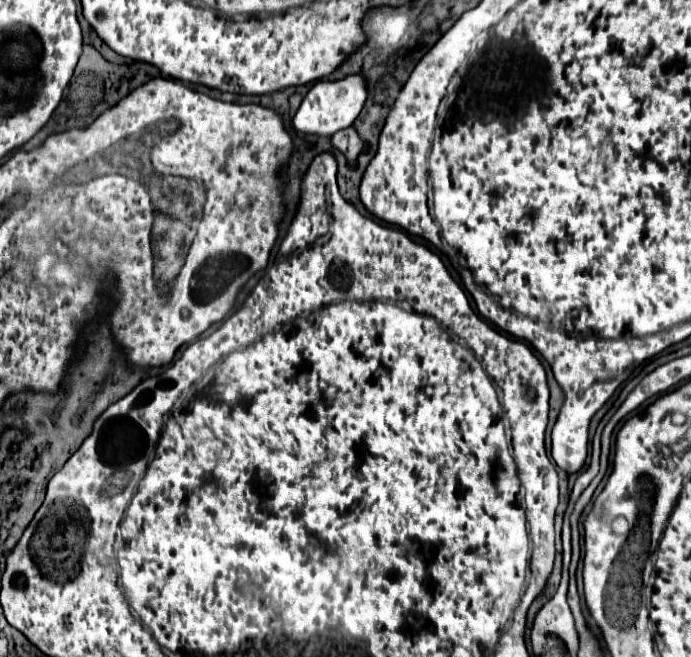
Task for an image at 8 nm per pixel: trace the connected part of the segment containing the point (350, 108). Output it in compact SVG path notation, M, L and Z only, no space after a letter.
M346 76L342 80L334 82L316 82L314 88L306 94L302 100L298 112L296 112L296 130L302 134L314 134L314 136L332 136L338 130L344 130L352 126L352 122L358 118L362 106L366 100L366 82L362 76Z

